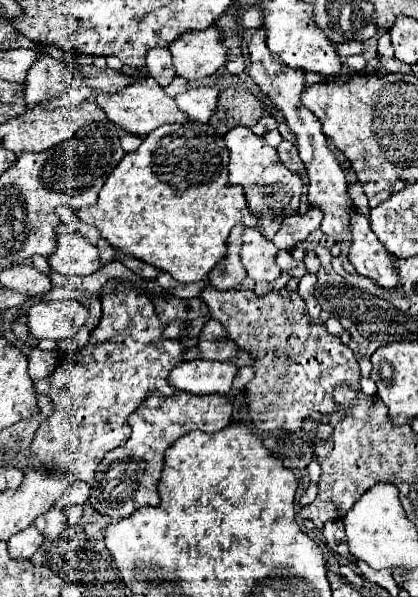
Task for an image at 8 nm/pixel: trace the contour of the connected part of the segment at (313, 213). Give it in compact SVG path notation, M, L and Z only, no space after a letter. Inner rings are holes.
M310 208L306 214L302 214L300 218L294 218L294 216L288 216L278 234L272 238L274 246L278 250L292 250L300 240L306 240L310 236L310 232L314 232L320 222L322 222L322 210L318 208Z

